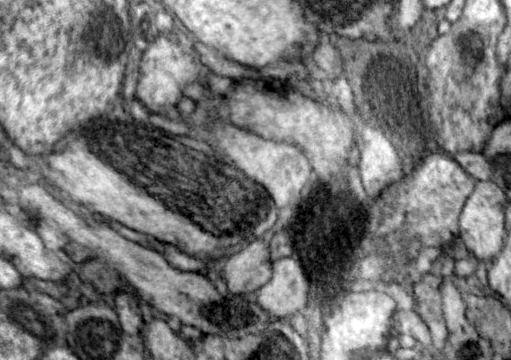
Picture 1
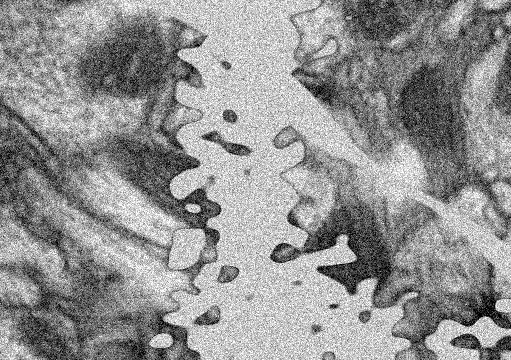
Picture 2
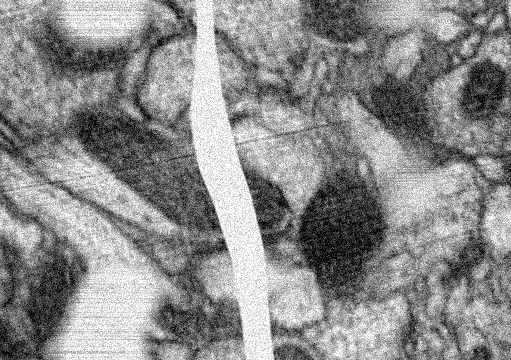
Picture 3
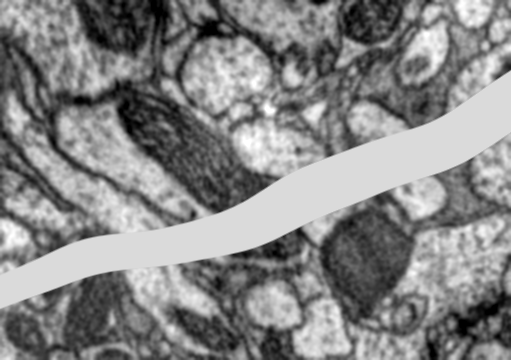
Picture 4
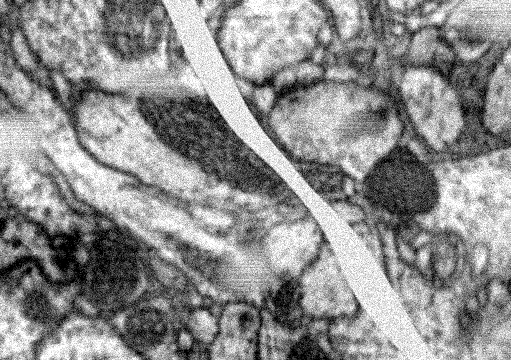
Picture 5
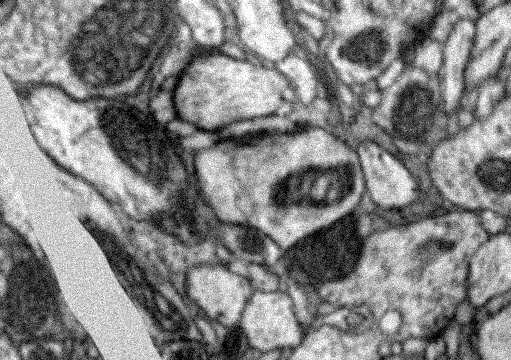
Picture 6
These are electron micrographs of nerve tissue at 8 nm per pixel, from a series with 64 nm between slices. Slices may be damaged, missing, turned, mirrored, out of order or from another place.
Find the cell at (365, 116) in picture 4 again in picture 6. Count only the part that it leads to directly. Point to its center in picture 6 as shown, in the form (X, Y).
(390, 180)

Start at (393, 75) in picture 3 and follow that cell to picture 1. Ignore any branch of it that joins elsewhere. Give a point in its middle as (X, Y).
(411, 6)

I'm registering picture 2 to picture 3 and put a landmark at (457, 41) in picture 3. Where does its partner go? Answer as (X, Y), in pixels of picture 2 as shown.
(499, 11)

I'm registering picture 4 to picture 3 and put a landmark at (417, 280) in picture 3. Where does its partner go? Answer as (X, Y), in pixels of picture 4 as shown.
(437, 317)

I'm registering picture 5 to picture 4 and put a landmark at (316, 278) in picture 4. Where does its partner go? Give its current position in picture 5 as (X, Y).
(360, 209)

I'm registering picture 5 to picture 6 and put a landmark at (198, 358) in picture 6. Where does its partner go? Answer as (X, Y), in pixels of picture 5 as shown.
(252, 315)

